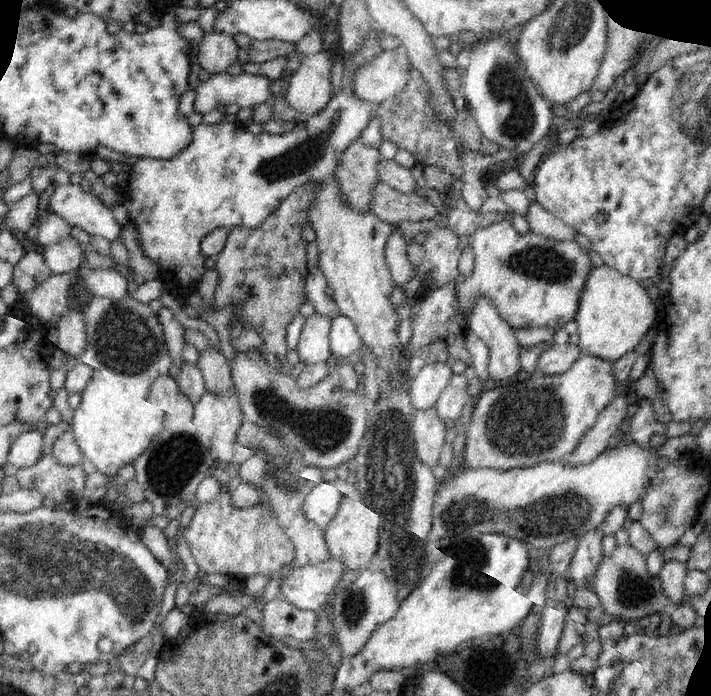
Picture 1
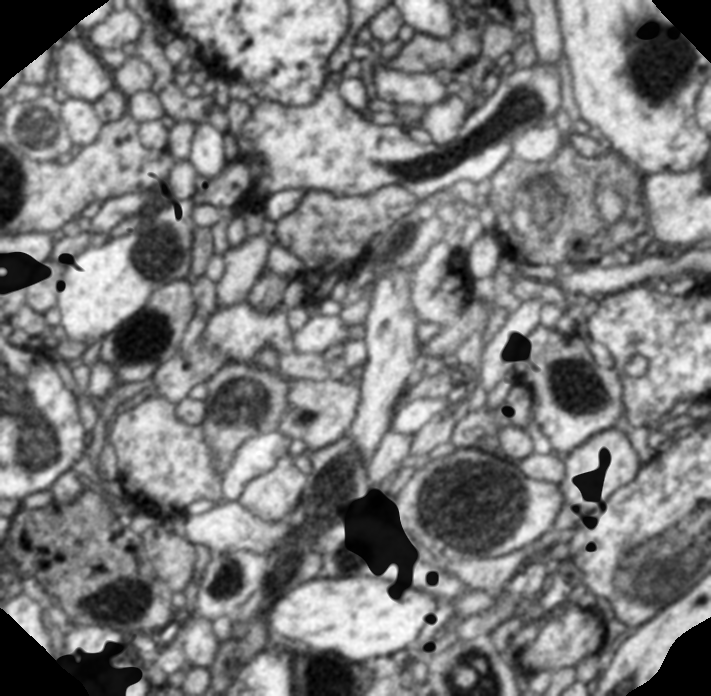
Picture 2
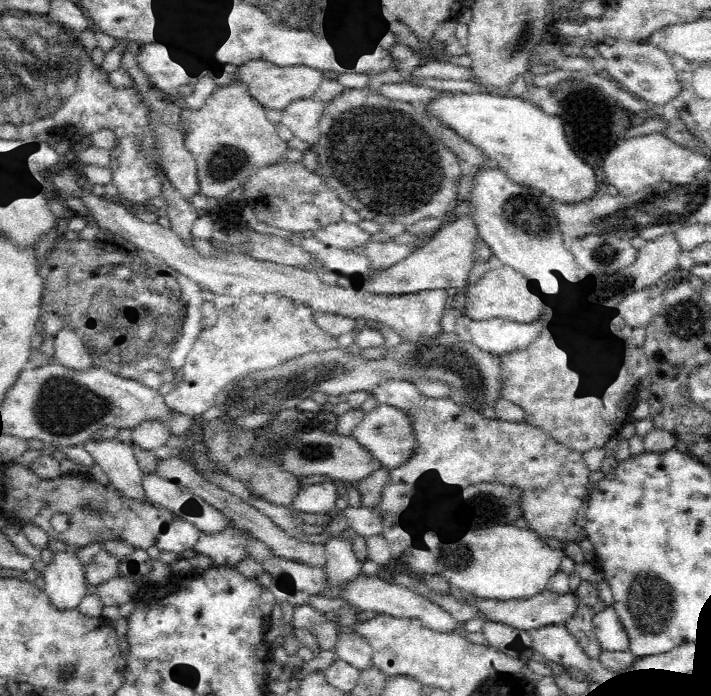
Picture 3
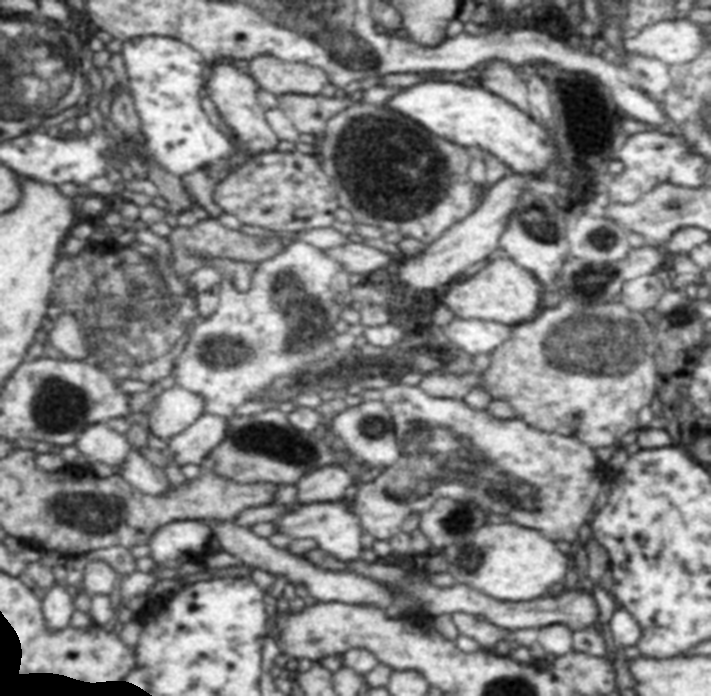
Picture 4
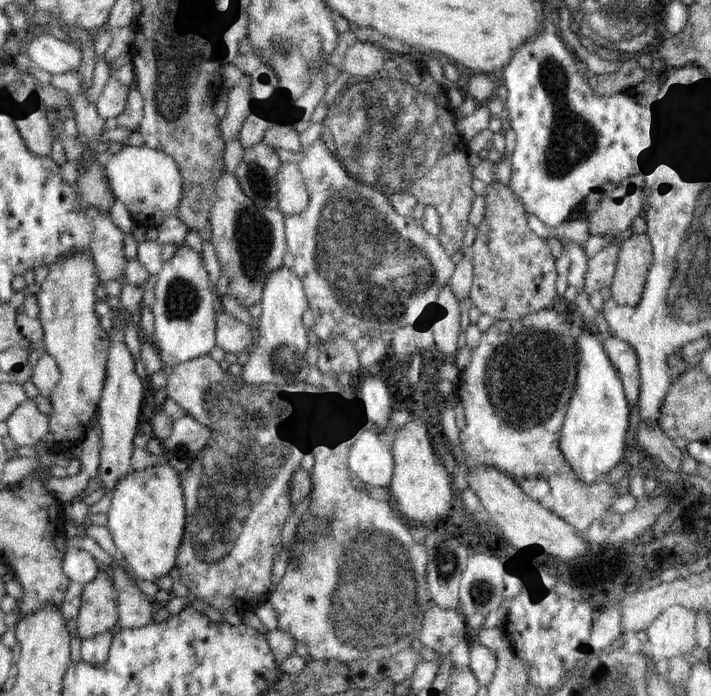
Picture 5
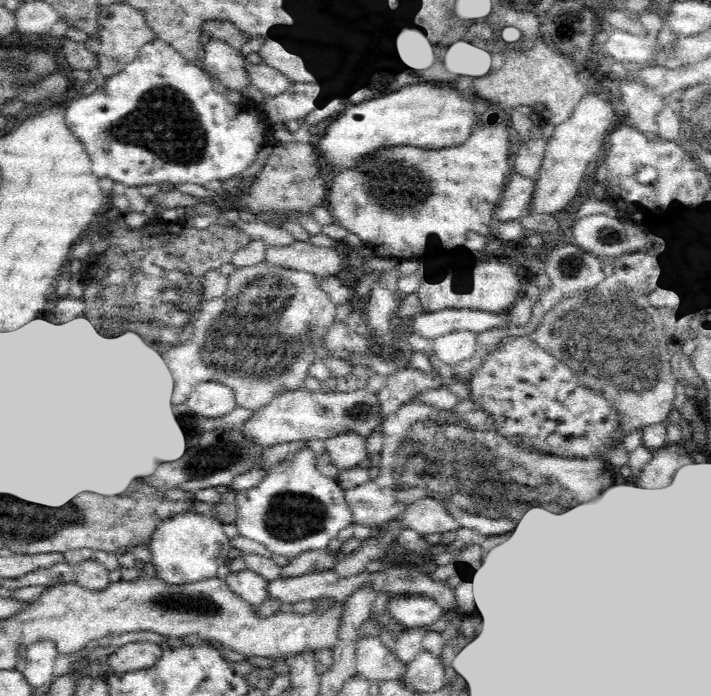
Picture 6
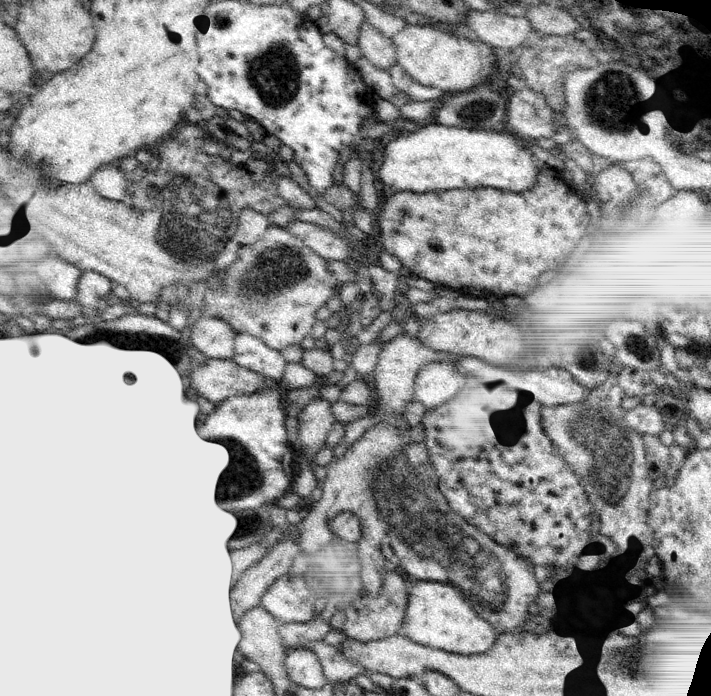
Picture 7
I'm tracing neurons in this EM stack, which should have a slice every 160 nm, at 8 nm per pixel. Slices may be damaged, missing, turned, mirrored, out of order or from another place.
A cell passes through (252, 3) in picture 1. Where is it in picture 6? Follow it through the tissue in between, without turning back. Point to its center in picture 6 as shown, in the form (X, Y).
(40, 667)

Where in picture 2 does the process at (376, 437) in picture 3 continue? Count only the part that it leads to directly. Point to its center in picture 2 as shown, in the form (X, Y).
(241, 332)

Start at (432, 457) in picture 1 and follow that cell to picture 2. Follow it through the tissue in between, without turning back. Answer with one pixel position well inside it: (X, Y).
(393, 448)

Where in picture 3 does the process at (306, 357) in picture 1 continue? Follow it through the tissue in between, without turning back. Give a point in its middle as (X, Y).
(457, 447)

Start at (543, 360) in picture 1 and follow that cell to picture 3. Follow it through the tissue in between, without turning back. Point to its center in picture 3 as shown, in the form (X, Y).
(303, 116)

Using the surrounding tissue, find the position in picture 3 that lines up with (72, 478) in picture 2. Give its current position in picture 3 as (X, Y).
(650, 450)

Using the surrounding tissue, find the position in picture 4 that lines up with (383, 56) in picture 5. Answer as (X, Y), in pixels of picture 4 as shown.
(65, 305)

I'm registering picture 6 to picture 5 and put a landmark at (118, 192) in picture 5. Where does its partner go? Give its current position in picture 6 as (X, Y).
(187, 577)

